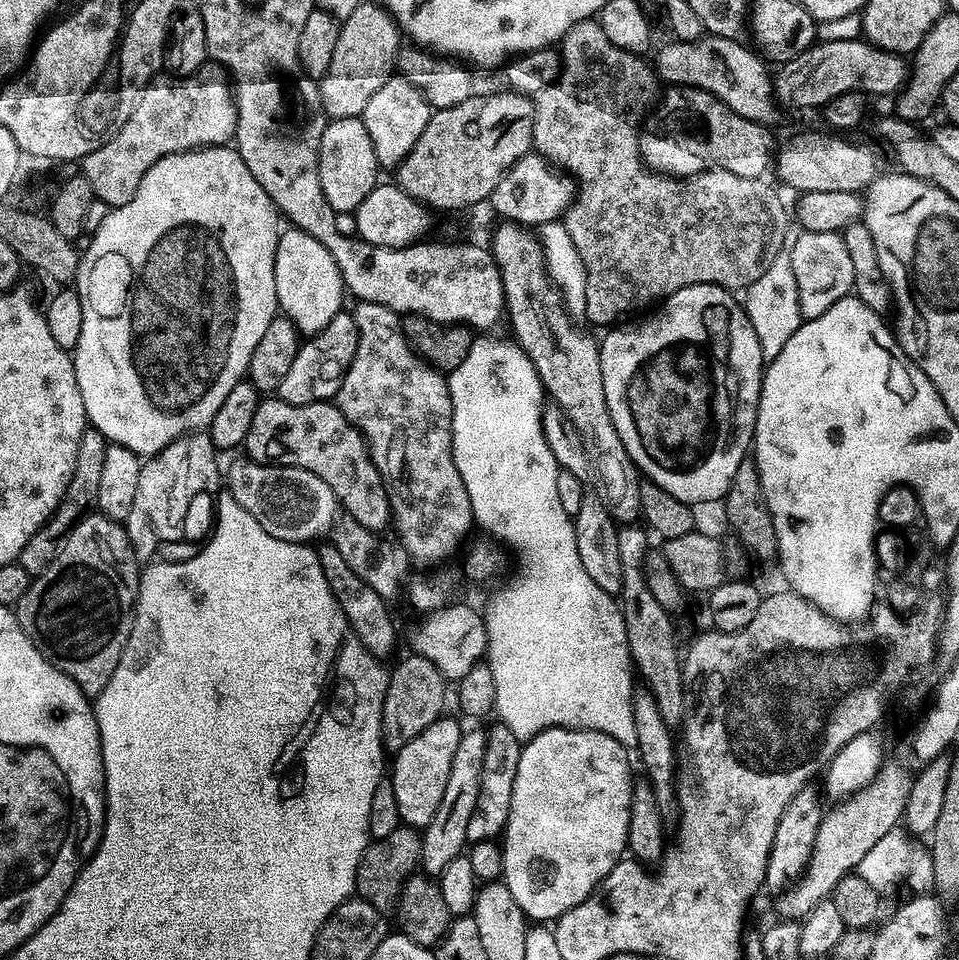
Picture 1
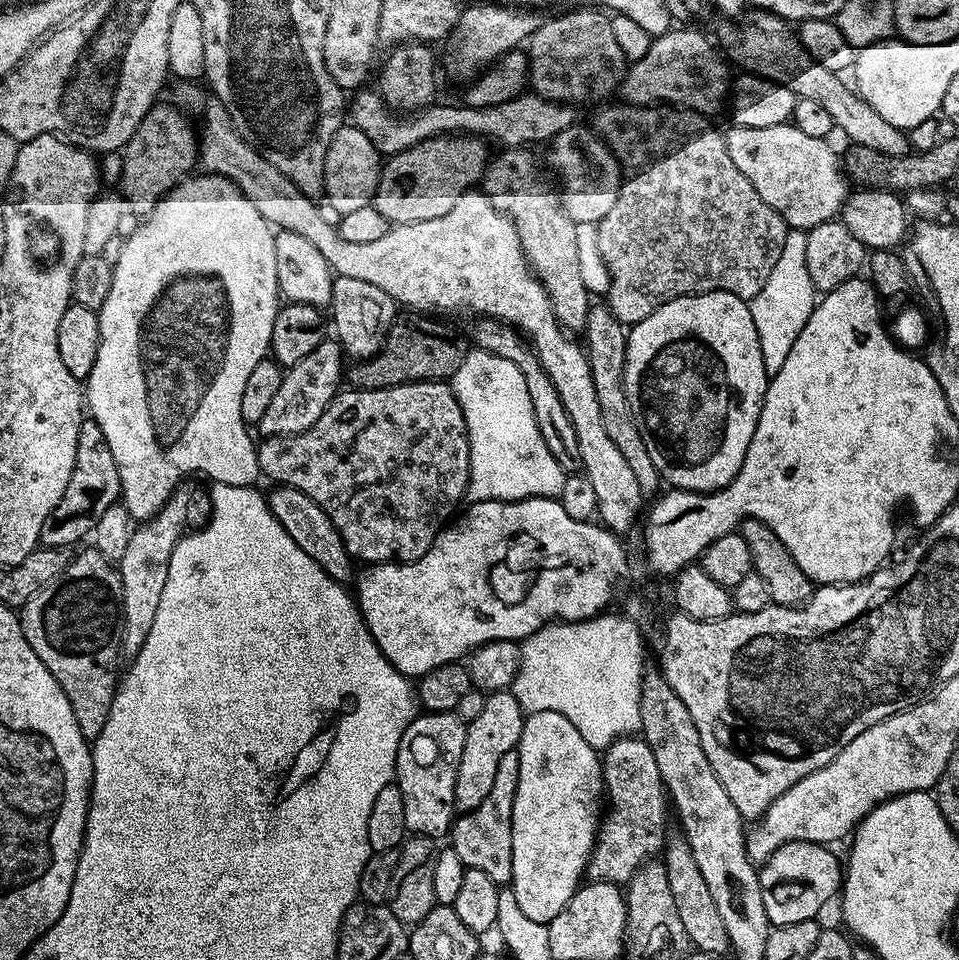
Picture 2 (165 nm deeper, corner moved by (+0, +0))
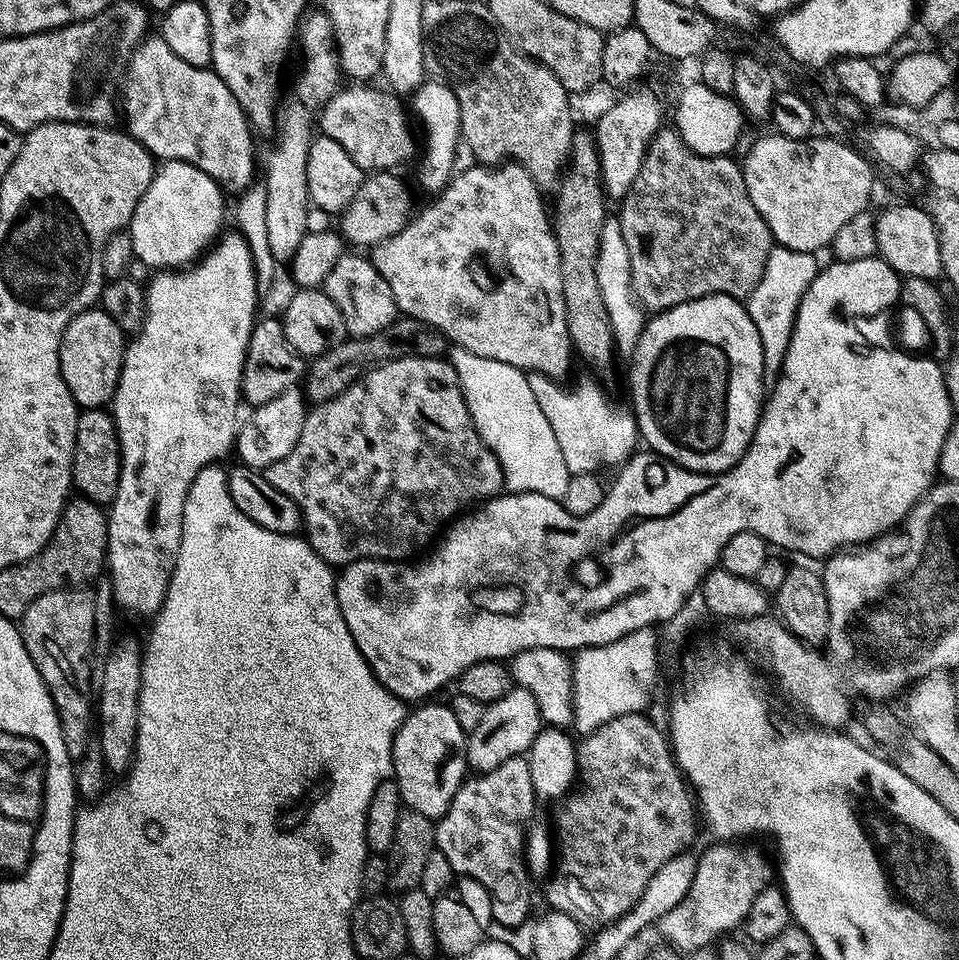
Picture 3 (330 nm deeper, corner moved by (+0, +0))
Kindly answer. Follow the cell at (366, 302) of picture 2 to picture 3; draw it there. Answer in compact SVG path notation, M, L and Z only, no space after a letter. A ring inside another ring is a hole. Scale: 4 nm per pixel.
M351 254L340 256L338 262L334 262L334 270L326 274L322 285L322 291L330 298L330 302L334 302L338 310L342 310L348 336L352 338L378 334L378 330L390 326L398 316L394 294L390 294L386 278L378 274L378 270L367 255L356 255L360 256Z

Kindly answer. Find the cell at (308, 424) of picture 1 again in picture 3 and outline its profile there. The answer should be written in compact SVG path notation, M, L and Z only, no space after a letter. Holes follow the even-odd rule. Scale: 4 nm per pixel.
M439 356L398 358L369 368L346 391L338 394L338 398L325 404L315 405L304 420L302 434L298 438L298 446L294 446L294 450L290 450L290 454L286 454L286 458L282 458L271 464L270 467L263 469L263 474L270 482L270 486L274 486L274 490L282 490L282 494L286 494L288 498L294 498L294 502L300 507L300 513L304 516L302 528L305 533L308 531L306 533L308 545L327 564L333 566L352 564L356 560L407 561L409 558L415 557L412 555L419 548L425 547L424 549L427 549L433 543L437 533L449 521L459 517L465 510L497 495L504 488L502 466L495 454L482 442L482 438L470 418L470 410L464 401L458 374L451 362Z

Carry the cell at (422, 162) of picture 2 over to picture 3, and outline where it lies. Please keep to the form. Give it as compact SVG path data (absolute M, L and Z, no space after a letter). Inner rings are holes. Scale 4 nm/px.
M392 170L365 175L350 206L346 206L346 210L339 213L338 231L349 245L357 244L360 247L357 249L371 250L383 240L389 240L391 236L402 231L412 219L412 192L404 185L403 178L395 175L398 174Z

